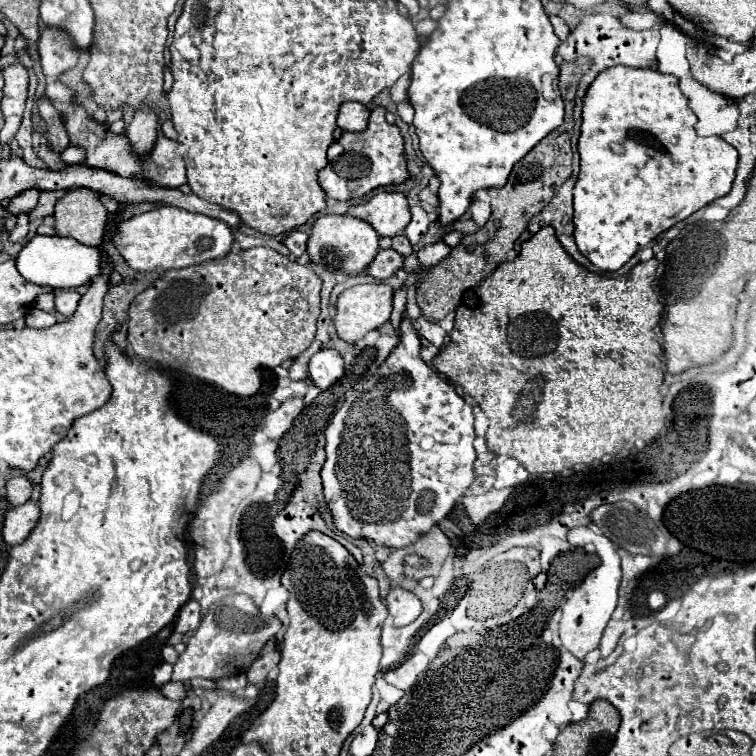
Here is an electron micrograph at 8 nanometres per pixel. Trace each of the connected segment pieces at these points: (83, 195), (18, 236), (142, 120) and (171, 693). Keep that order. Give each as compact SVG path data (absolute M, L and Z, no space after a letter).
M72 188L56 202L54 220L60 236L70 236L86 246L100 246L108 210L94 190Z
M20 212L18 216L18 226L14 232L10 232L12 242L22 242L28 236L28 212Z
M146 106L138 108L134 112L132 124L126 128L126 134L128 134L128 142L132 146L132 154L136 158L150 156L150 152L156 144L156 134L158 134L156 114Z
M168 682L168 684L164 684L164 688L160 688L160 690L164 690L168 698L186 698L186 694L188 694L188 690L184 688L182 682Z

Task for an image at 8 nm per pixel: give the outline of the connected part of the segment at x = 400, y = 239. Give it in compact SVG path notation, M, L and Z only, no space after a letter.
M398 234L398 236L392 238L392 248L394 248L398 254L402 254L404 258L412 254L412 246L410 246L410 242L408 242L408 238L406 238L404 234Z

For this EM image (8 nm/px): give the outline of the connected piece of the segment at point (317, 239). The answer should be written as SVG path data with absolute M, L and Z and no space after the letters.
M326 214L316 218L312 226L312 234L308 238L308 254L312 264L322 266L328 272L344 272L344 274L360 274L378 254L378 232L364 220L354 216L334 216Z

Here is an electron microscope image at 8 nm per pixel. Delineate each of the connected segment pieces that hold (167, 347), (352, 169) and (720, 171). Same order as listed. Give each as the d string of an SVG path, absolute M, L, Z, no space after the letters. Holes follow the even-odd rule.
M250 248L250 250L242 250L242 252L230 252L224 258L214 258L214 260L196 264L196 266L188 266L188 268L180 268L180 270L166 270L162 274L162 278L158 278L148 290L140 292L134 298L134 302L130 304L128 342L130 342L132 350L136 352L136 356L140 356L140 358L152 358L164 366L170 366L176 372L186 372L200 380L212 382L230 394L244 396L244 398L254 396L260 388L260 370L262 368L274 368L288 358L296 358L300 352L304 352L312 344L314 332L316 332L316 320L320 314L320 286L322 286L322 280L314 274L310 264L298 264L296 260L290 260L288 256L282 256L280 252L270 250L270 248Z
M372 108L368 128L360 134L342 134L338 142L328 148L328 164L318 172L318 184L326 196L334 200L352 200L368 194L374 188L400 184L408 178L404 140L394 124L386 122L384 108Z
M616 66L616 68L608 68L604 72L600 72L596 76L596 80L590 84L586 98L584 98L584 110L582 110L582 134L578 140L578 152L580 152L580 176L574 188L574 240L578 250L602 272L612 272L618 270L620 266L624 266L640 248L644 248L650 240L654 240L658 234L666 232L668 228L672 228L676 222L688 218L690 214L694 214L696 210L704 208L706 204L710 204L716 198L722 198L724 194L730 192L732 180L734 180L734 172L736 172L736 164L738 164L738 152L736 148L732 148L730 144L726 144L720 136L698 136L694 130L696 124L696 114L688 108L686 104L686 96L680 92L678 86L678 78L670 76L670 74L662 74L658 70L638 70L638 68L624 68L624 66ZM612 142L620 142L626 146L626 152L622 156L612 154L610 144Z

